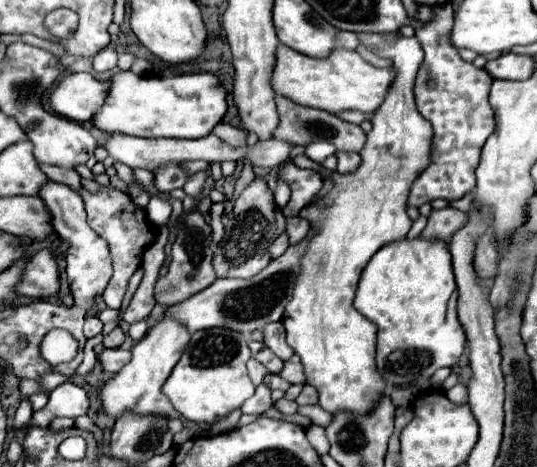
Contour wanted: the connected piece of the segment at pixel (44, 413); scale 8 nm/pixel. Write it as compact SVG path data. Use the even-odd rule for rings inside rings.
M66 382L54 388L54 392L50 392L48 404L42 410L34 412L30 426L48 426L58 416L78 418L78 416L84 416L86 412L88 412L88 396L84 388L72 382Z

